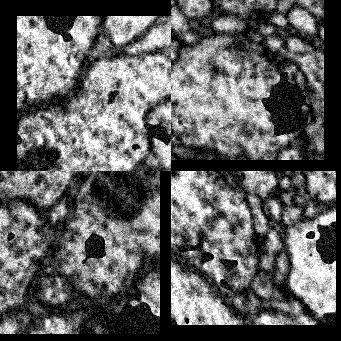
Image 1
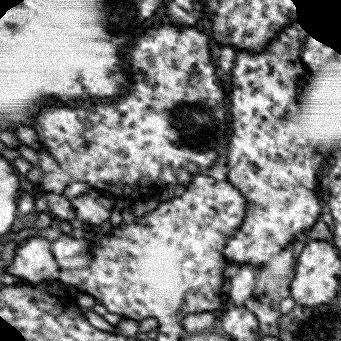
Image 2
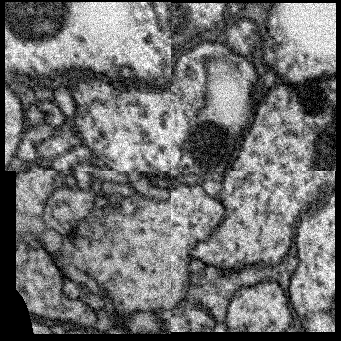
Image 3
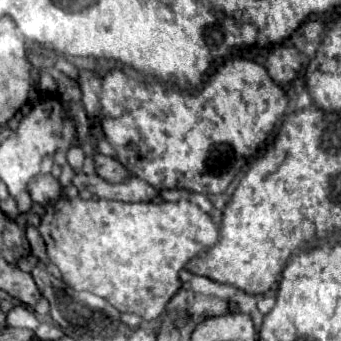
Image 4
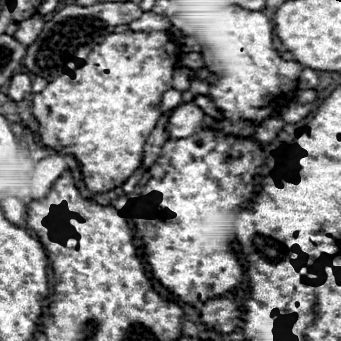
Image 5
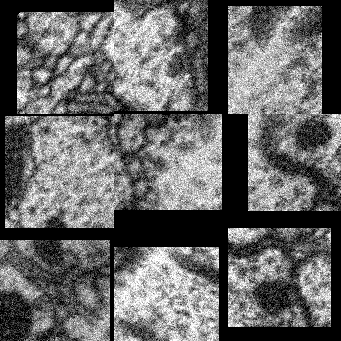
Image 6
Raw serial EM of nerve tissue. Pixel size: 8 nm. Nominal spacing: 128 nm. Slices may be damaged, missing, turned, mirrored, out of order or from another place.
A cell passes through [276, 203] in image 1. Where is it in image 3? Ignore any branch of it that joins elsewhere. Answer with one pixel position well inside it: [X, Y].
[83, 175]

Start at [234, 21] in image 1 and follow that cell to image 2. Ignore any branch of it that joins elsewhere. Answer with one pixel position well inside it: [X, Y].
[195, 323]

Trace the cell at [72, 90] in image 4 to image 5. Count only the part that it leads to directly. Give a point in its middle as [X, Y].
[308, 80]

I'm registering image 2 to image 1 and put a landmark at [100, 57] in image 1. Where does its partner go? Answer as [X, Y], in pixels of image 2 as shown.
[317, 225]

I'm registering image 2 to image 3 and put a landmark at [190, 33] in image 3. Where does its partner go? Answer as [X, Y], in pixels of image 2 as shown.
[139, 32]

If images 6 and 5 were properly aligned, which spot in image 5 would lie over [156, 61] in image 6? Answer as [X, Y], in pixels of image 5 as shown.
[256, 96]

